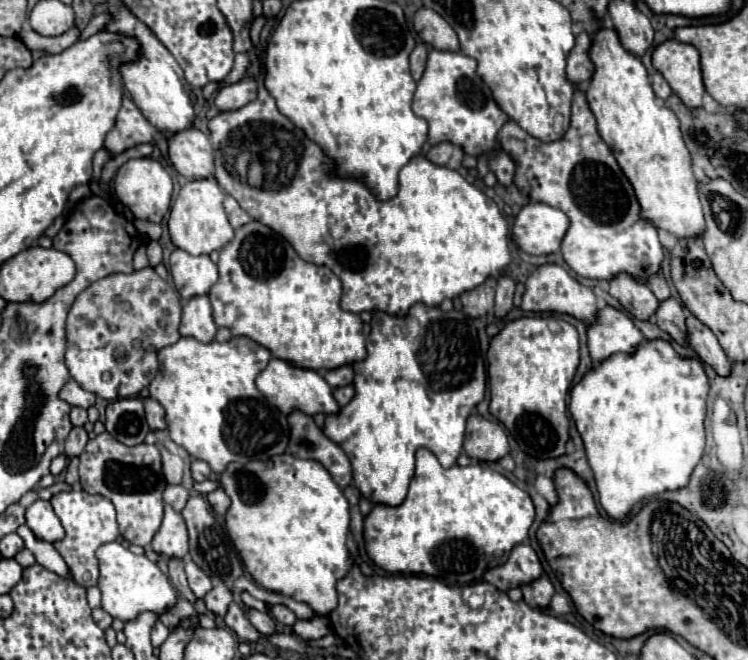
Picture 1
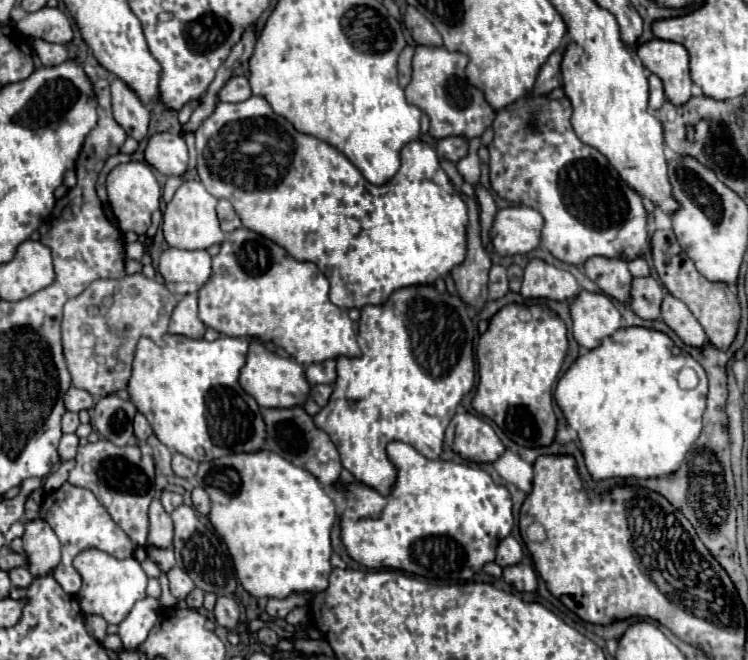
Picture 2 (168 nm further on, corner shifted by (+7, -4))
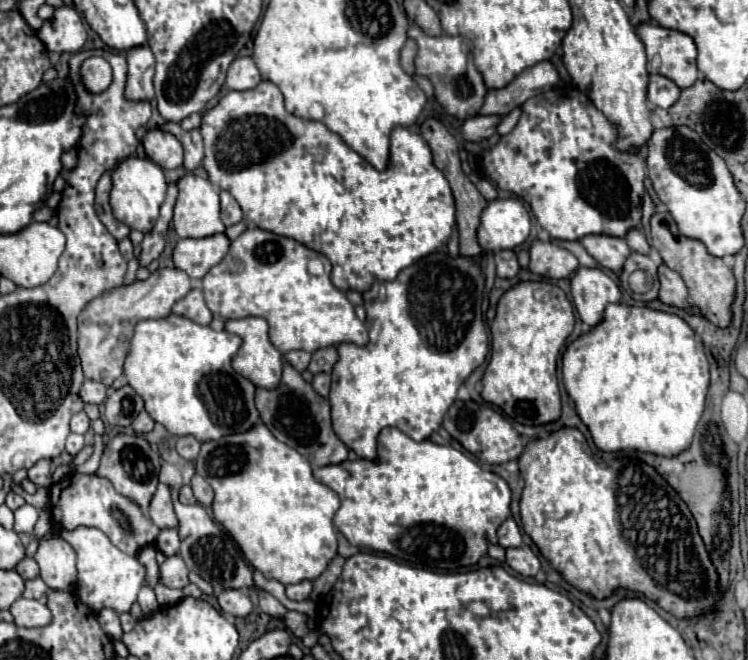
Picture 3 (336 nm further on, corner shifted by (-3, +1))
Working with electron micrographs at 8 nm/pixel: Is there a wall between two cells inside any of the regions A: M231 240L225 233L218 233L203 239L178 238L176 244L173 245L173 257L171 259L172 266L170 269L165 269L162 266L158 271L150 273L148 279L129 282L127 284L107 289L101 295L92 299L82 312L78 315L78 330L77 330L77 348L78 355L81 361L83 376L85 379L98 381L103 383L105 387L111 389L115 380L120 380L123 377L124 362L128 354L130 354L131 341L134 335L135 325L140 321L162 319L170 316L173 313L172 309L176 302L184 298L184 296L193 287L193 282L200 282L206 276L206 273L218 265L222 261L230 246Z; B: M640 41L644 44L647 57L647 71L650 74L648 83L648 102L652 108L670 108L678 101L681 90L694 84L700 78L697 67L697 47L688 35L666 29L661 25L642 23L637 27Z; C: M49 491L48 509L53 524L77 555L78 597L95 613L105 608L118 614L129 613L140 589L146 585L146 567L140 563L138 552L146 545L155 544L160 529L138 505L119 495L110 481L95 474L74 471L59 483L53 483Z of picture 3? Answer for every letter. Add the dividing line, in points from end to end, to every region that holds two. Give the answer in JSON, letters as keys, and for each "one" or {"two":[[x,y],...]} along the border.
{"A":{"two":[[171,266],[182,270],[193,281]]},"B":{"two":[[650,74],[658,73],[667,76],[680,90]]},"C":{"two":[[59,529],[69,530],[81,525],[98,528],[117,548],[127,554],[136,556]]}}

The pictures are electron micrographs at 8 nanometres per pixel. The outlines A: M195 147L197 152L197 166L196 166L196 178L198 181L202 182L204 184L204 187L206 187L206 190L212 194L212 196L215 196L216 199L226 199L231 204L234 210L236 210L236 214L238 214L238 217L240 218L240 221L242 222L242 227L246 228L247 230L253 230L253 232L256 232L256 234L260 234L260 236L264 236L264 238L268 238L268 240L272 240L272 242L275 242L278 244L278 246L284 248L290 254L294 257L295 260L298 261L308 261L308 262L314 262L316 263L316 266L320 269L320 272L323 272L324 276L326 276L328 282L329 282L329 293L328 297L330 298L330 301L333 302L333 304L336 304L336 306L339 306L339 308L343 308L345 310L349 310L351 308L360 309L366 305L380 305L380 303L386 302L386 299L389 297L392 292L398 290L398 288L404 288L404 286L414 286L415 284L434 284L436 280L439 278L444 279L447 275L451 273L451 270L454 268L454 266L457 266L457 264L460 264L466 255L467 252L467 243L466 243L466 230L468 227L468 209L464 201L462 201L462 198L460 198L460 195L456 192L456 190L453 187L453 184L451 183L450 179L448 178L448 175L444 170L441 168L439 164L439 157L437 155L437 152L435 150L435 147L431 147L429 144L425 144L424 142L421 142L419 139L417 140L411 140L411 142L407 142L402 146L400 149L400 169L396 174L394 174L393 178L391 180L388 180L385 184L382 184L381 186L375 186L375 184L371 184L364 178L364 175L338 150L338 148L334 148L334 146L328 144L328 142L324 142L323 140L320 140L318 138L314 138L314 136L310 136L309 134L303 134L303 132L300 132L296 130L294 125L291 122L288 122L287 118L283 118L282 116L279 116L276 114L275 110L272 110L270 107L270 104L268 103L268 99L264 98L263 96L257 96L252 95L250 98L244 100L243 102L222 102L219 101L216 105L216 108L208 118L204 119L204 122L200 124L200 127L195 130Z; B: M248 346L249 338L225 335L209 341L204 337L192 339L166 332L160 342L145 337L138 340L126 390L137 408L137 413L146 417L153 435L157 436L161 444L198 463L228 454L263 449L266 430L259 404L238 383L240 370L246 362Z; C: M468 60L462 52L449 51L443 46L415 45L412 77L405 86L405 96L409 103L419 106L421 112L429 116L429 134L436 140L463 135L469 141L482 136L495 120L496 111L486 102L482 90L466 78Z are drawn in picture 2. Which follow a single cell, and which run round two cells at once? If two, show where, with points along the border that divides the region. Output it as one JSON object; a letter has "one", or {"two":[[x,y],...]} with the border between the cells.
{"A":"one","B":"one","C":"one"}

